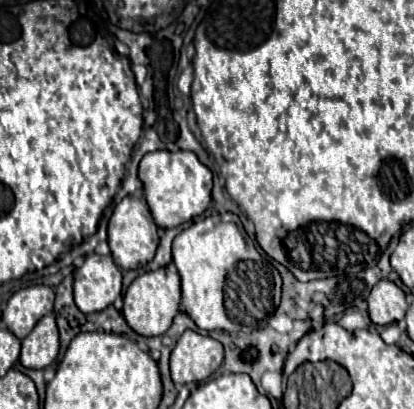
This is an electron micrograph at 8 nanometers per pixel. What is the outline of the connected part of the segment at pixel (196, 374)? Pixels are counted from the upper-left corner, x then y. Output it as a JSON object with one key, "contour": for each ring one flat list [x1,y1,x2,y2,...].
{"contour":[[185,330,171,352,171,378,175,384,201,382,223,362,223,346,211,336]]}

